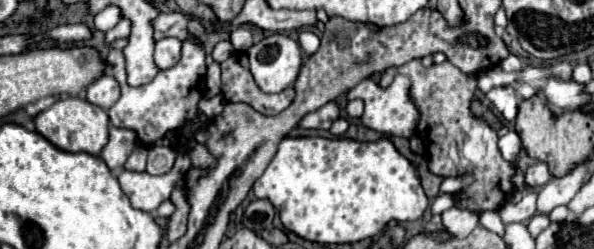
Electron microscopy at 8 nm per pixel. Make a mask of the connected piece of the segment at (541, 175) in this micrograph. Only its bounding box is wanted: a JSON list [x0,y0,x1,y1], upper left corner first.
[524,161,552,189]

